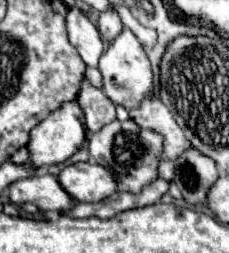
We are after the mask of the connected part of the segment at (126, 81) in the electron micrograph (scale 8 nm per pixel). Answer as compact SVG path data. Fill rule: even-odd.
M124 28L120 32L120 36L116 36L110 42L108 50L102 54L100 72L104 78L104 94L114 104L122 104L124 108L136 108L142 102L142 98L146 98L154 90L152 70L150 70L150 62L146 58L146 52L142 50L138 38L128 28Z

